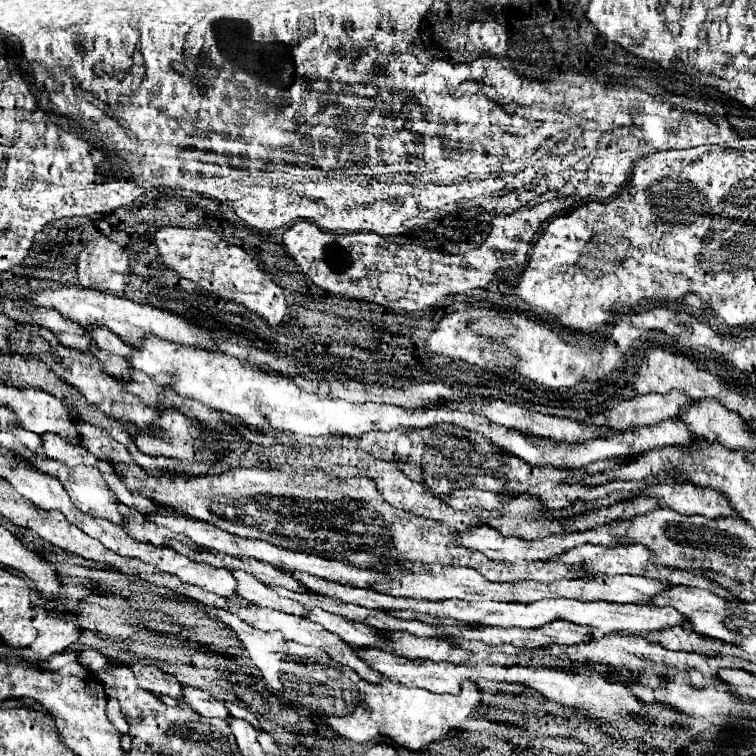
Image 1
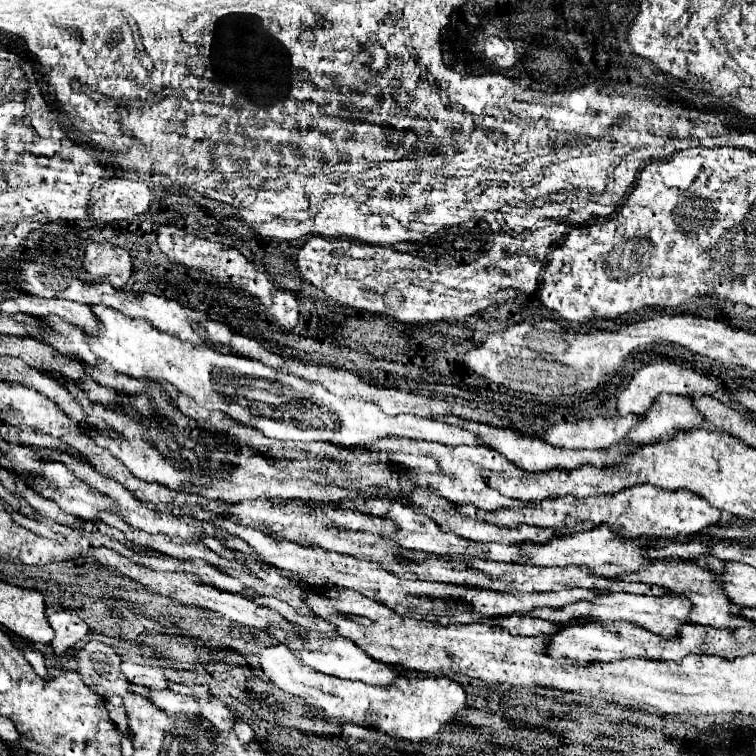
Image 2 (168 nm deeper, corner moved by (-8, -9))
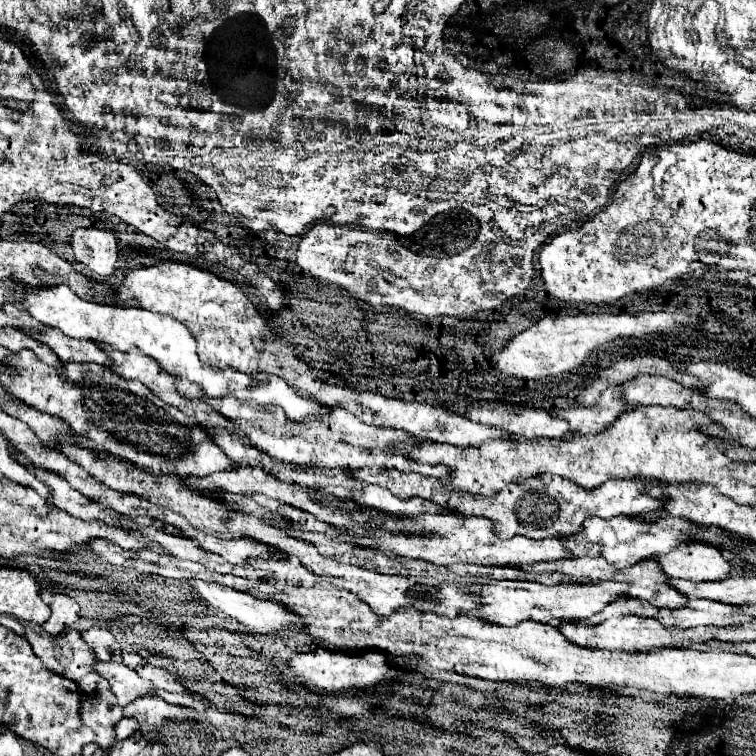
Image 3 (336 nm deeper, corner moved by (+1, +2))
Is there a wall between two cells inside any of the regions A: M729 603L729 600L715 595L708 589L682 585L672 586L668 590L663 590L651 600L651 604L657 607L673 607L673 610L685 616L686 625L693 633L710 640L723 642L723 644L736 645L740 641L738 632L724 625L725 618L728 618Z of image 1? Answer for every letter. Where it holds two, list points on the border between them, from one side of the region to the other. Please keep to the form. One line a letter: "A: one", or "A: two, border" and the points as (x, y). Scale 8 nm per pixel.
A: one

